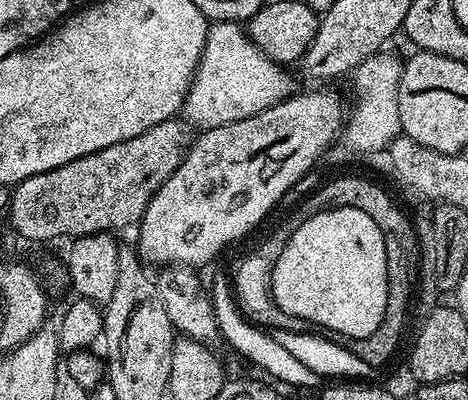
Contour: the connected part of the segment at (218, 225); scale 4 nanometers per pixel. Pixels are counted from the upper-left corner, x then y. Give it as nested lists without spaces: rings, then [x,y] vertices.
[[[316,87],[313,93],[300,93],[286,98],[285,101],[279,101],[274,107],[270,107],[266,111],[262,111],[258,115],[250,115],[250,119],[238,119],[234,123],[226,123],[219,125],[213,129],[205,128],[200,138],[193,140],[188,146],[188,152],[184,154],[184,158],[178,163],[178,167],[174,171],[174,175],[170,175],[170,179],[166,179],[166,183],[162,183],[162,187],[158,187],[158,191],[154,195],[154,199],[150,199],[150,203],[146,207],[146,211],[142,215],[138,226],[140,232],[140,245],[138,244],[138,252],[141,261],[149,266],[155,267],[165,266],[187,266],[201,267],[207,261],[212,261],[231,241],[240,241],[268,212],[275,210],[281,203],[276,200],[279,197],[283,202],[287,193],[293,192],[298,185],[305,180],[304,177],[312,169],[312,164],[323,155],[328,149],[328,144],[332,140],[339,138],[342,133],[342,126],[346,121],[346,109],[344,113],[344,105],[340,102],[340,97],[336,93],[331,93],[328,87]]]

